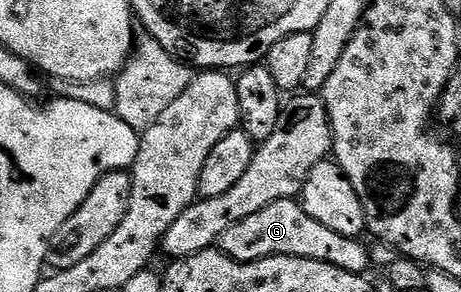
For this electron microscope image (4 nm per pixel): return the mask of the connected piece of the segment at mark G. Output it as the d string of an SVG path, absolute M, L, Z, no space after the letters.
M288 198L267 204L267 208L262 208L252 216L247 216L247 220L239 220L239 224L227 228L227 232L223 232L219 248L236 262L254 262L271 256L295 256L319 260L343 272L364 275L369 266L369 250L363 243L361 238L339 236L339 232L318 224L313 217L307 216L307 212L303 212L300 201Z

